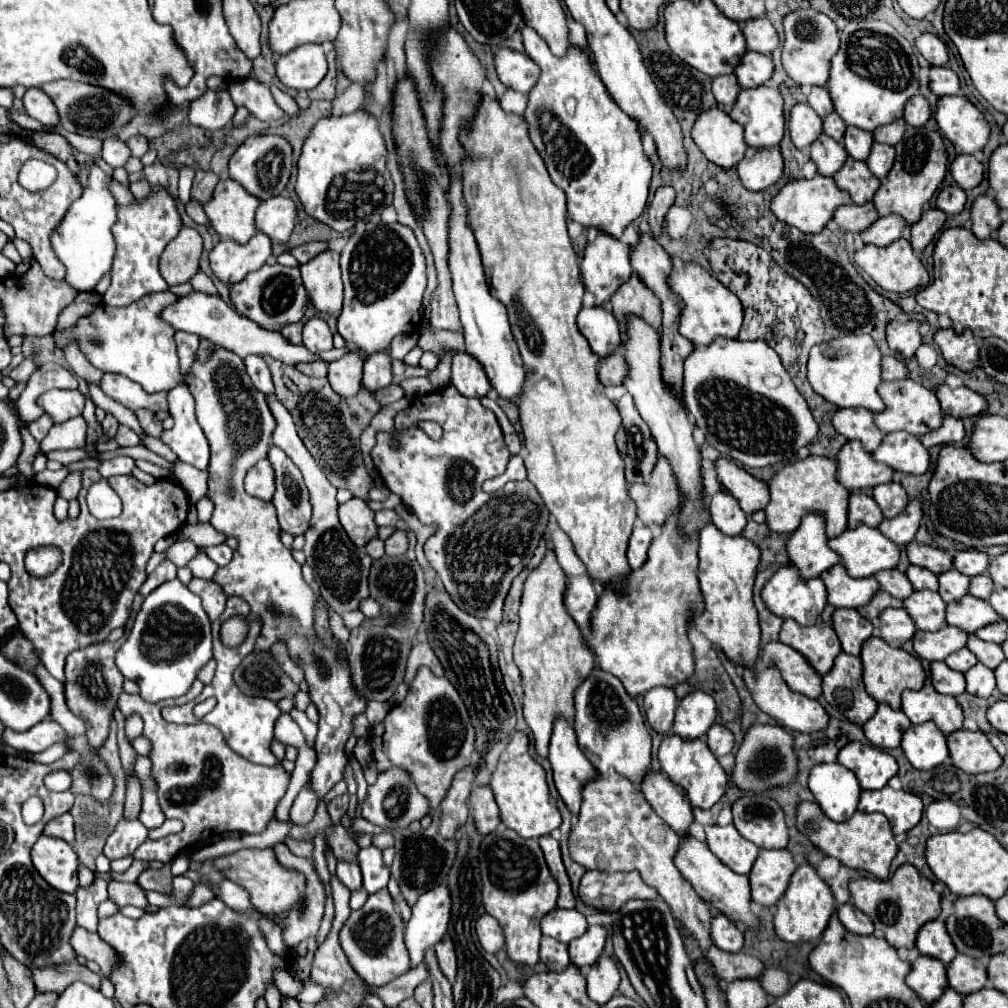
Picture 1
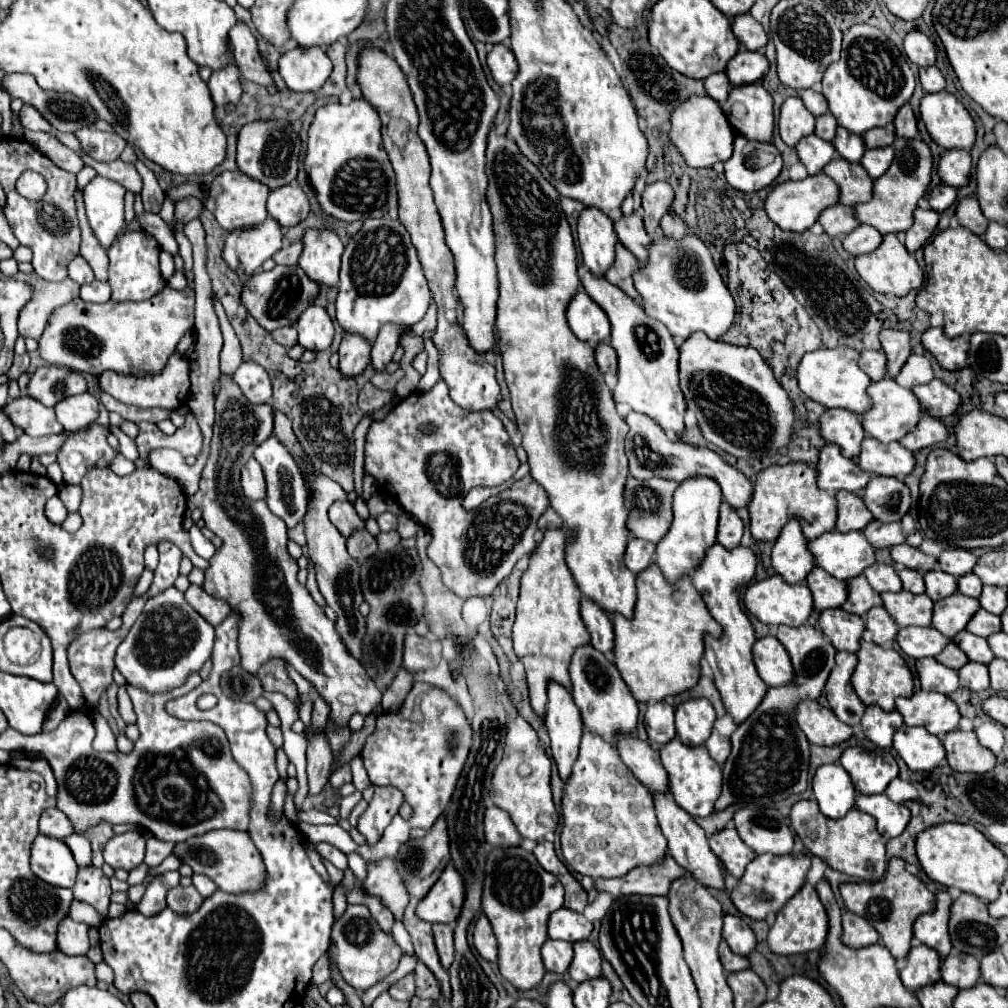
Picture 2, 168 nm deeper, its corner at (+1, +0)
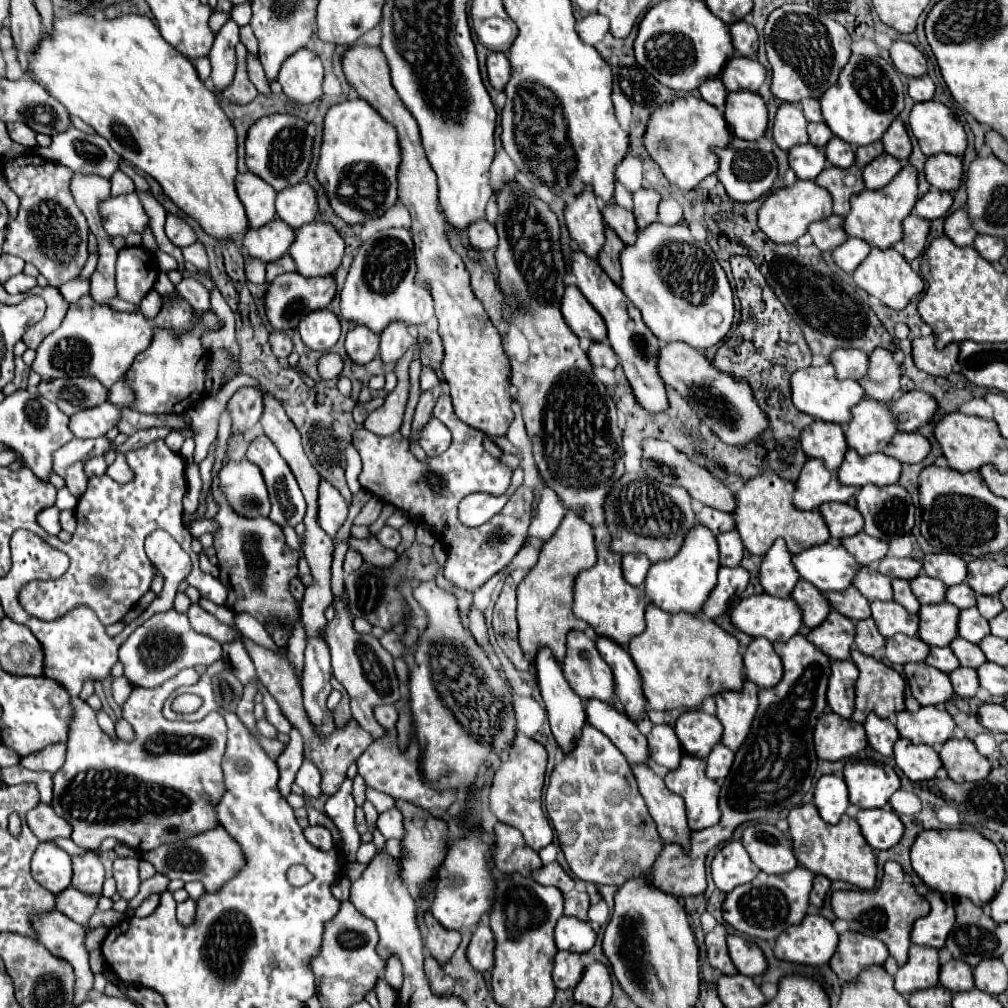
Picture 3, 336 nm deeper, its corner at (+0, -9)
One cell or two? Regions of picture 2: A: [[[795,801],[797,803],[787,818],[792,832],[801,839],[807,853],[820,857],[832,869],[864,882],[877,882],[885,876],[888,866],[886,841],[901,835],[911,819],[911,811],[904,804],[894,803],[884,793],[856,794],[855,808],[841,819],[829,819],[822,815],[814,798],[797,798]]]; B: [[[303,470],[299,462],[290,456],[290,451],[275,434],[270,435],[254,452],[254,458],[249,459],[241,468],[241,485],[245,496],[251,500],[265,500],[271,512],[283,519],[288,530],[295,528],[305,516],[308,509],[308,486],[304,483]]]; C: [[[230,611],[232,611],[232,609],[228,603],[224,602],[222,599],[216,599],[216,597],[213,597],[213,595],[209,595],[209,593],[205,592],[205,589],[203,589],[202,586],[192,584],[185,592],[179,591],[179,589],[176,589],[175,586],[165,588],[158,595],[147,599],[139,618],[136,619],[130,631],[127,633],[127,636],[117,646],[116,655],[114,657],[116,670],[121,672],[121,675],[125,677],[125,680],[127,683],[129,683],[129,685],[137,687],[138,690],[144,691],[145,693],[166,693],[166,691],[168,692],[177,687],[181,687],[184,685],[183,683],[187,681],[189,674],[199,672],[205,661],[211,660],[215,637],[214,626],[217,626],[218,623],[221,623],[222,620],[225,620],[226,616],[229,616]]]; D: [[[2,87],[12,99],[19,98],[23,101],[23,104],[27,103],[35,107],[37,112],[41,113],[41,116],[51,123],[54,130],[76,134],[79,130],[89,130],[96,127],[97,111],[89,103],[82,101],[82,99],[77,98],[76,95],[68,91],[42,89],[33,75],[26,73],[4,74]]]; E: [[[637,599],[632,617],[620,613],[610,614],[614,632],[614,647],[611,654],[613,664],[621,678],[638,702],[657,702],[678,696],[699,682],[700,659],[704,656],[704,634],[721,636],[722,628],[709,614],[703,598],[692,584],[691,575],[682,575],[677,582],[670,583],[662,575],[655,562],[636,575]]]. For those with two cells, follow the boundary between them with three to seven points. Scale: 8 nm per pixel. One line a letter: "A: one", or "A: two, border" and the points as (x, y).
A: two, border (855, 808), (869, 814), (876, 821), (876, 829), (885, 841)
B: two, border (254, 457), (264, 475), (264, 499)
C: two, border (184, 592), (184, 598), (208, 622), (214, 625)
D: one
E: one

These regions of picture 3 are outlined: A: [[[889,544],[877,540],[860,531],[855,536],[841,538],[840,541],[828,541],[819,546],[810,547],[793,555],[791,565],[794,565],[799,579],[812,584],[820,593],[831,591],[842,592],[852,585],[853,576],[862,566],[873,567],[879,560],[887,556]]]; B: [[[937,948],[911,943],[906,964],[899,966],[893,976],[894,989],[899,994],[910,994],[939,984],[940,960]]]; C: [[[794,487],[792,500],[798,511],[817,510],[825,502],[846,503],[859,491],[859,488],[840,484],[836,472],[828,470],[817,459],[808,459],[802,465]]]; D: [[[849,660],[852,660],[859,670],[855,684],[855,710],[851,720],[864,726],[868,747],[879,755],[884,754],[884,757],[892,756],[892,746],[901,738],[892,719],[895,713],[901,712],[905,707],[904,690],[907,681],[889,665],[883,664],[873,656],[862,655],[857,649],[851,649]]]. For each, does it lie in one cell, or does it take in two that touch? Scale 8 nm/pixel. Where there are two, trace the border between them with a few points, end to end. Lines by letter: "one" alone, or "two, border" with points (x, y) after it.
A: two, border (839, 541), (850, 554), (860, 567)
B: one
C: one
D: two, border (891, 719), (880, 717), (871, 712), (864, 720), (863, 725)

